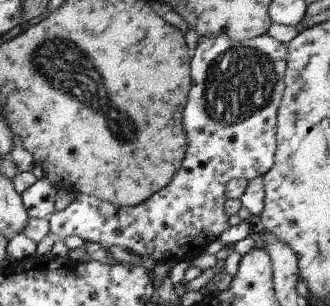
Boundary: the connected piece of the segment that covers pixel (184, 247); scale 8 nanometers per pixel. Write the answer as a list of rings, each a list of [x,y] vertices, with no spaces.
[[[265,33],[264,35],[247,39],[244,41],[232,41],[228,35],[217,35],[216,37],[205,36],[199,39],[197,46],[194,49],[192,58],[192,85],[193,98],[189,98],[189,110],[185,110],[185,132],[189,141],[189,158],[184,158],[181,164],[181,174],[177,174],[177,178],[173,178],[173,182],[169,182],[169,186],[158,190],[147,201],[140,202],[139,205],[118,207],[116,204],[102,201],[91,195],[83,193],[76,193],[76,197],[70,204],[59,212],[53,213],[49,218],[50,233],[56,236],[57,239],[64,240],[67,236],[79,236],[84,242],[97,243],[103,248],[108,249],[110,246],[121,246],[129,253],[139,255],[143,258],[151,258],[155,262],[169,262],[175,264],[179,261],[190,262],[194,257],[205,253],[205,248],[218,240],[219,236],[229,230],[230,226],[227,223],[229,215],[225,213],[223,204],[225,204],[226,194],[225,189],[231,179],[245,179],[249,180],[255,176],[263,176],[266,172],[271,170],[274,165],[274,156],[276,151],[276,116],[278,108],[282,99],[284,91],[284,76],[286,73],[286,64],[288,57],[288,46]]]

